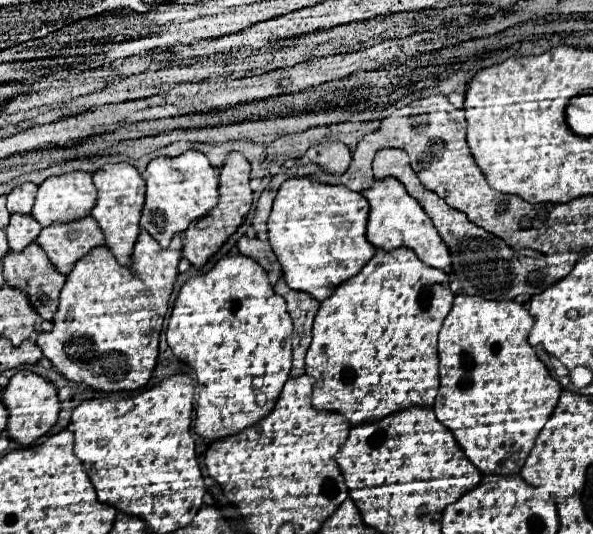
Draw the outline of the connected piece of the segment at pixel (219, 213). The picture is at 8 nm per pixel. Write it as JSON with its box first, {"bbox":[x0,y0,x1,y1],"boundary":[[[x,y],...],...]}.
{"bbox":[183,152,251,266],"boundary":[[[229,152],[225,158],[225,164],[219,168],[219,204],[197,222],[191,222],[189,228],[183,234],[183,256],[193,266],[203,266],[211,254],[219,250],[219,246],[237,230],[237,226],[243,222],[251,208],[251,188],[249,188],[249,172],[251,166],[247,158],[241,152]]]}

